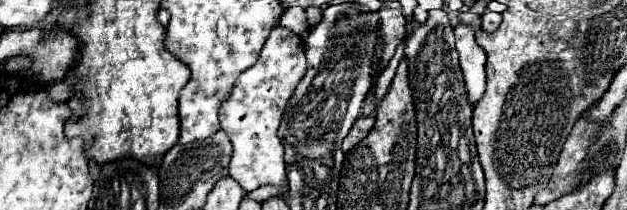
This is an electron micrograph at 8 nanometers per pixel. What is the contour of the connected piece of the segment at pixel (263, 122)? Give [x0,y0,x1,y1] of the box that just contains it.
[220,27,306,191]

